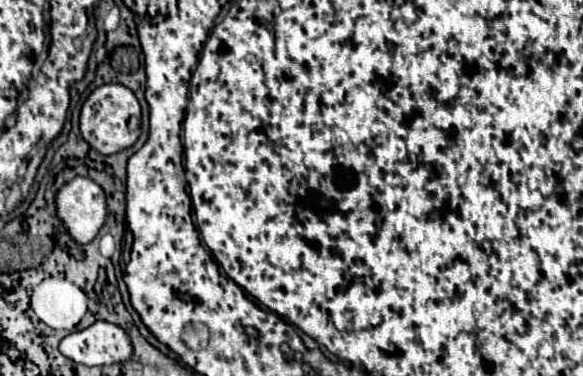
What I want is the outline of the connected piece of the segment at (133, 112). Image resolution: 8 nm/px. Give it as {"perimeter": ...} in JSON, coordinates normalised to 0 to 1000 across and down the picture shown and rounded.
{"perimeter":[[[177,223],[163,234],[139,287],[139,356],[156,394],[170,410],[187,415],[201,410],[221,388],[228,388],[238,367],[238,330],[242,330],[242,282],[232,250],[214,234],[211,223]]]}

